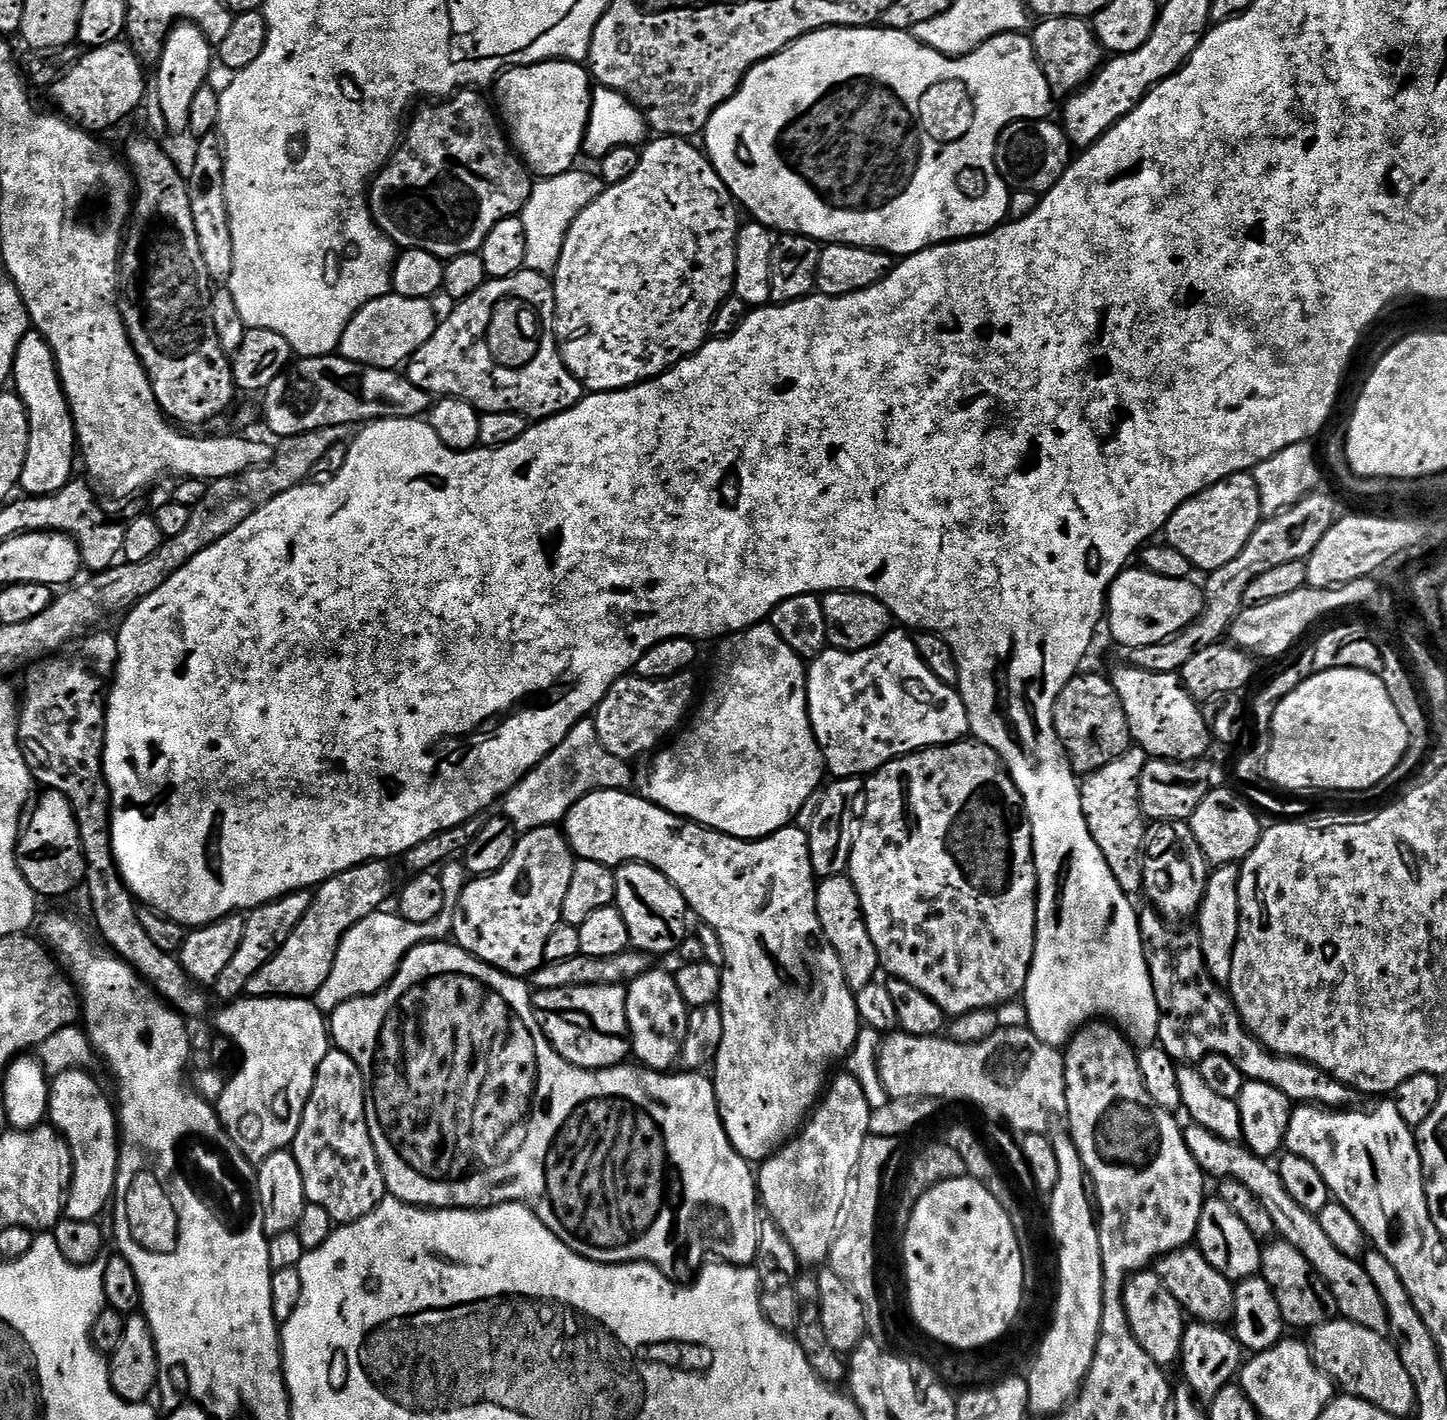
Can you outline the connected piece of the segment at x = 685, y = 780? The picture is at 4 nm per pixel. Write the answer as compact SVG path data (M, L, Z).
M768 622L756 624L753 628L747 628L741 632L734 632L731 636L725 636L719 644L720 649L716 652L716 673L712 676L712 685L709 686L704 701L702 701L702 696L695 709L694 716L697 716L697 720L693 719L692 728L685 727L667 747L657 751L651 757L651 760L653 759L652 769L649 770L648 777L644 780L645 786L648 787L646 799L652 804L657 804L659 808L666 809L670 814L681 816L683 820L693 820L695 824L702 824L716 832L724 832L739 840L762 840L766 836L773 836L779 828L789 827L795 821L792 819L803 810L804 803L812 795L813 797L817 795L821 787L820 779L826 776L824 756L816 744L816 736L812 732L812 723L808 717L808 673L805 661L801 660L798 654L794 654L794 650L790 650L786 642L782 642L778 630L774 630Z

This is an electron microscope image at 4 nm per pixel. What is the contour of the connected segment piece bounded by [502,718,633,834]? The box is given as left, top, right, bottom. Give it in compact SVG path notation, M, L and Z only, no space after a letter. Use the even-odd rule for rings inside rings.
M585 718L562 738L557 748L548 753L546 759L538 762L516 785L503 797L503 815L507 816L517 833L533 832L535 828L550 828L559 825L567 816L568 811L586 794L602 790L618 790L623 792L631 789L632 768L629 761L614 758L606 746L598 738L595 719Z

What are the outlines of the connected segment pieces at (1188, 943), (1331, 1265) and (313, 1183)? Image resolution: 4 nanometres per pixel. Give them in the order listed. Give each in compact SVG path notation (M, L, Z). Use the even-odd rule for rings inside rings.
M1148 906L1139 913L1140 918L1140 933L1142 934L1142 946L1144 947L1144 957L1148 963L1148 969L1150 970L1150 978L1152 979L1152 985L1154 986L1154 994L1156 995L1156 1001L1158 1002L1158 1010L1160 1011L1160 1039L1158 1041L1159 1047L1166 1050L1166 1054L1170 1054L1170 1058L1177 1062L1199 1062L1202 1058L1206 1058L1210 1054L1226 1054L1226 1058L1230 1058L1230 1062L1234 1062L1234 1066L1238 1066L1238 1070L1242 1070L1245 1081L1257 1080L1258 1082L1266 1082L1270 1086L1274 1086L1278 1090L1282 1090L1282 1094L1286 1094L1286 1098L1290 1098L1297 1105L1300 1106L1319 1106L1322 1108L1331 1108L1333 1110L1348 1110L1353 1107L1352 1104L1358 1099L1358 1093L1356 1089L1349 1086L1349 1084L1343 1084L1341 1080L1335 1080L1329 1072L1322 1071L1318 1066L1308 1064L1305 1060L1295 1060L1293 1056L1277 1056L1276 1053L1268 1051L1247 1028L1244 1027L1242 1018L1238 1014L1236 1009L1236 1003L1233 1002L1231 995L1221 985L1216 983L1216 979L1210 974L1210 970L1206 968L1206 962L1202 958L1202 946L1200 945L1200 933L1196 930L1192 932L1183 932L1183 927L1173 926L1169 921L1165 920L1155 908Z
M1189 1123L1184 1128L1184 1141L1194 1154L1194 1162L1209 1177L1216 1176L1217 1181L1237 1180L1242 1182L1256 1198L1270 1210L1270 1219L1274 1221L1276 1236L1279 1239L1290 1242L1294 1250L1298 1250L1318 1270L1318 1274L1330 1286L1334 1294L1334 1302L1338 1302L1340 1316L1345 1320L1354 1322L1358 1326L1366 1326L1366 1330L1387 1333L1389 1331L1386 1305L1382 1302L1382 1294L1370 1282L1370 1274L1366 1274L1363 1263L1354 1258L1346 1258L1342 1250L1338 1250L1330 1243L1330 1238L1322 1230L1322 1222L1318 1222L1315 1212L1302 1210L1294 1198L1290 1198L1286 1186L1282 1182L1279 1171L1272 1168L1267 1159L1255 1156L1243 1143L1218 1138L1218 1134L1212 1134L1210 1130L1194 1123Z
M330 1050L322 1058L290 1151L302 1170L308 1203L322 1206L330 1214L333 1225L353 1224L366 1218L388 1196L372 1141L370 1084L350 1054Z

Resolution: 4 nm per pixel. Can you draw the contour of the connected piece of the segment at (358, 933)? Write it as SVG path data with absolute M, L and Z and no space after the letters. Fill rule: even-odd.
M453 858L439 869L442 890L446 890L446 902L442 906L442 914L431 922L406 922L395 911L381 910L370 914L370 918L362 918L347 932L338 946L338 954L334 958L334 966L316 992L314 1003L321 1012L331 1014L335 1008L342 1006L347 1000L359 996L372 996L380 992L392 980L393 974L400 969L404 956L419 944L444 942L452 936L454 914L458 910L458 898L470 879L467 868L459 859Z

